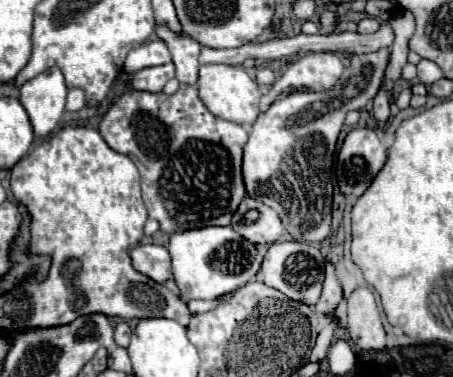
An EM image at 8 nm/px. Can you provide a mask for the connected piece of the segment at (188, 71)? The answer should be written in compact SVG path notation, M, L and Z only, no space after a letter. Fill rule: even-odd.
M158 25L156 27L158 37L168 45L170 53L172 53L172 63L176 67L176 79L180 83L190 83L194 85L198 81L198 55L202 45L198 41L194 41L188 35L176 35L172 33L168 27Z

